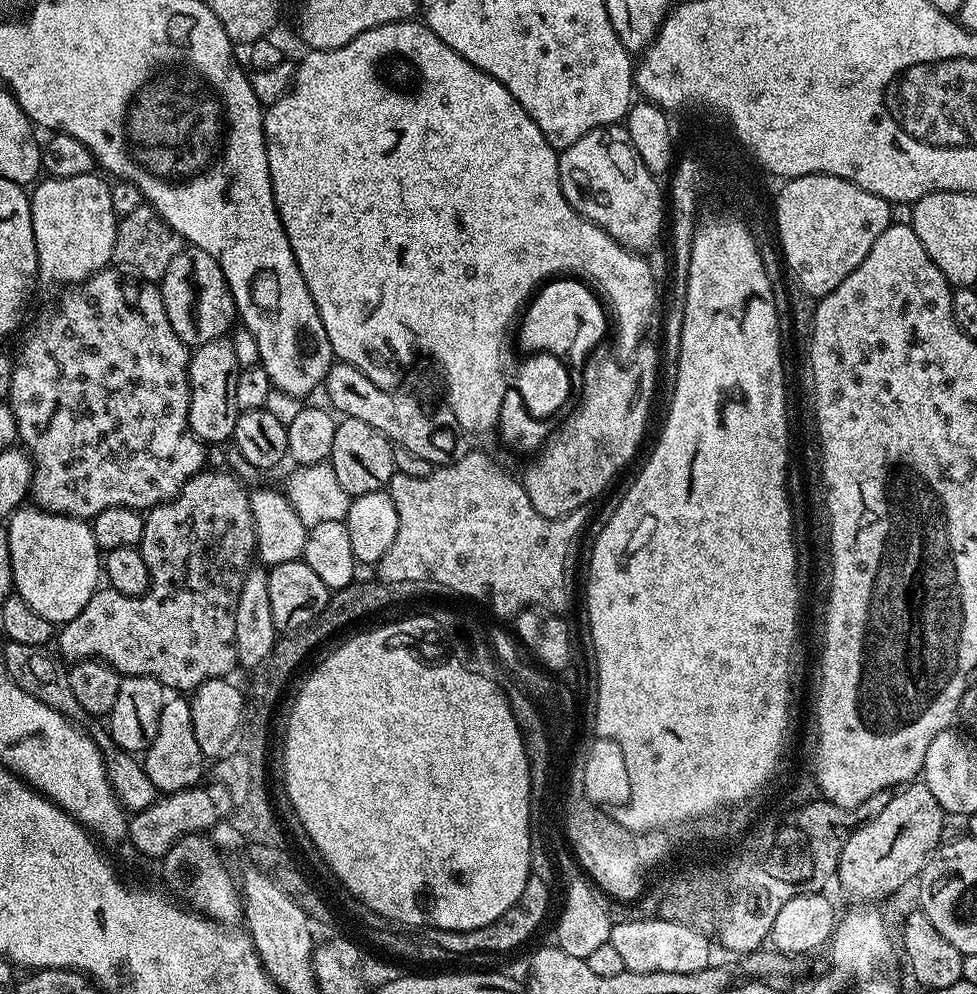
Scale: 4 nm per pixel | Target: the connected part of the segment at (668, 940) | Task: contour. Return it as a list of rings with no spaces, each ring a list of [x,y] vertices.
[[[624,918],[620,924],[613,923],[608,943],[618,950],[625,969],[638,974],[694,974],[713,963],[712,948],[705,933],[680,925],[678,922],[660,920],[632,921]]]

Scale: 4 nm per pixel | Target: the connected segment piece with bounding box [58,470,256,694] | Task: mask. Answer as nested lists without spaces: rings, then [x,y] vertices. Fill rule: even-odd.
[[[202,470],[198,474],[191,476],[179,496],[175,496],[172,500],[167,500],[166,503],[151,509],[143,517],[144,533],[140,538],[138,547],[142,558],[146,562],[146,566],[150,570],[152,581],[150,582],[148,591],[142,596],[123,596],[113,590],[113,588],[107,586],[97,590],[90,598],[90,602],[86,602],[82,614],[78,614],[78,618],[66,622],[59,629],[58,644],[60,640],[60,648],[58,647],[58,652],[65,661],[102,660],[105,664],[109,664],[115,672],[119,672],[121,677],[149,676],[160,684],[163,684],[165,689],[175,690],[180,694],[191,693],[202,682],[206,682],[207,680],[219,680],[227,677],[229,675],[228,671],[231,668],[235,669],[237,667],[234,640],[235,611],[238,607],[239,595],[243,590],[245,573],[254,564],[254,557],[256,556],[256,531],[254,530],[254,518],[250,514],[250,502],[248,501],[249,489],[247,487],[244,488],[243,482],[240,481],[243,479],[232,470],[227,470],[228,472],[208,471]]]

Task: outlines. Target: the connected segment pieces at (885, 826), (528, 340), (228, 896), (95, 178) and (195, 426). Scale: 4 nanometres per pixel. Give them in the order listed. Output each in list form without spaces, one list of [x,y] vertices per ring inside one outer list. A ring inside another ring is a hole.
[[[913,782],[901,787],[893,795],[891,802],[878,815],[870,820],[864,821],[859,828],[853,832],[846,842],[846,846],[840,855],[840,865],[836,868],[835,879],[840,880],[844,892],[853,896],[856,902],[881,902],[887,896],[895,894],[899,888],[904,888],[908,883],[919,877],[920,871],[933,852],[941,843],[940,835],[944,832],[944,819],[946,813],[942,806],[938,806],[938,798],[930,794],[930,790],[922,782]]]
[[[560,276],[547,281],[535,293],[523,309],[519,324],[520,344],[525,353],[546,352],[565,356],[569,367],[580,368],[587,363],[588,354],[608,331],[608,316],[600,298],[587,283],[575,277]]]
[[[189,834],[180,837],[174,846],[170,846],[168,853],[162,857],[167,891],[179,897],[191,911],[208,916],[217,924],[239,925],[242,920],[242,901],[237,881],[228,873],[219,850],[208,838],[204,834]]]
[[[93,174],[78,178],[58,178],[57,176],[44,178],[31,189],[30,199],[32,202],[34,242],[36,243],[38,266],[40,267],[38,280],[41,285],[68,284],[64,286],[75,286],[82,284],[93,274],[102,271],[113,263],[118,217],[114,210],[114,202],[110,200],[109,181],[103,175]]]
[[[220,336],[199,345],[188,357],[188,381],[190,382],[190,410],[188,421],[190,430],[205,445],[231,441],[236,418],[241,410],[234,402],[241,366],[235,357],[234,346],[228,336]]]

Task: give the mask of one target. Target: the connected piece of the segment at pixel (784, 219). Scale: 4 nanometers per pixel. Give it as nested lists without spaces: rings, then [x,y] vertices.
[[[810,174],[794,176],[783,181],[784,189],[776,196],[776,214],[774,210],[774,231],[778,237],[779,251],[787,271],[796,275],[795,283],[806,294],[819,298],[830,294],[870,254],[870,246],[893,223],[893,205],[878,194],[870,194],[870,190],[862,190],[862,186],[854,186],[854,182],[846,182],[837,176],[826,174]]]

